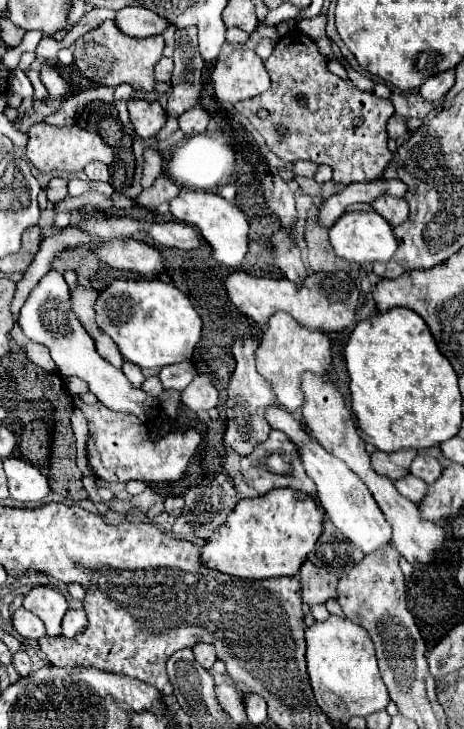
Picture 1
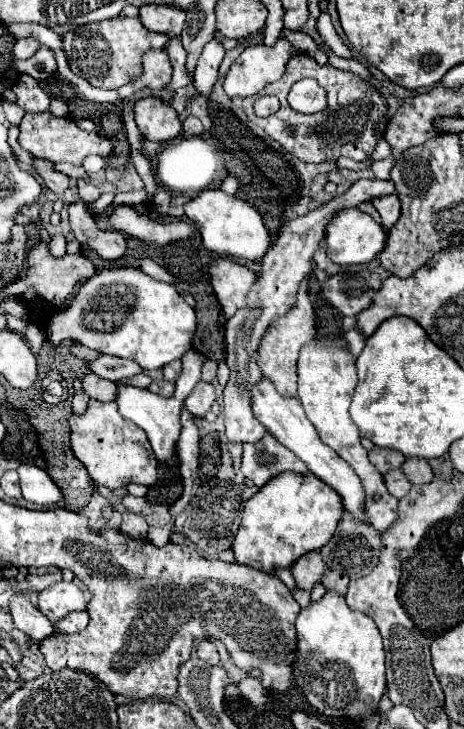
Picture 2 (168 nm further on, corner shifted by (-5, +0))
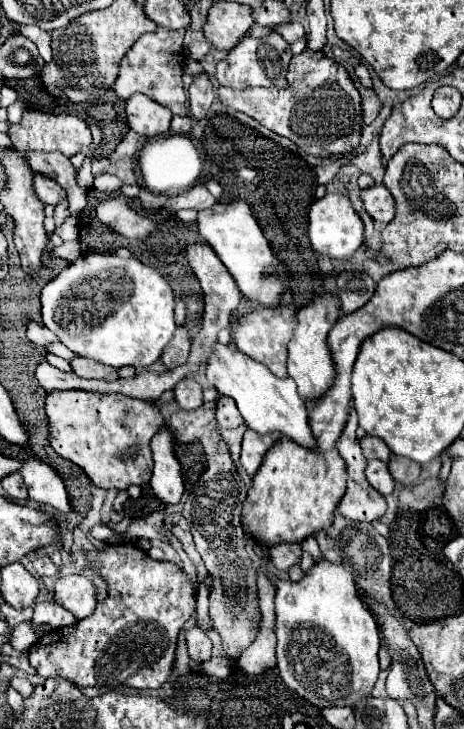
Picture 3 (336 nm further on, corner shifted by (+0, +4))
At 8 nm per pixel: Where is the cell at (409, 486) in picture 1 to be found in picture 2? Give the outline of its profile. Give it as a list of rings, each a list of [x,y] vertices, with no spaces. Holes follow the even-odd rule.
[[[401,469],[387,471],[385,483],[387,483],[389,493],[395,495],[397,499],[403,499],[403,497],[409,493],[409,487],[411,487],[411,481],[407,481],[407,475],[405,475]]]

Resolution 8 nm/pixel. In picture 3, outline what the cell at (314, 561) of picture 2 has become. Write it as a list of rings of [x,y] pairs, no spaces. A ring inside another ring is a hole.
[[[282,543],[270,547],[270,561],[278,571],[288,571],[302,557],[302,549],[298,543]]]

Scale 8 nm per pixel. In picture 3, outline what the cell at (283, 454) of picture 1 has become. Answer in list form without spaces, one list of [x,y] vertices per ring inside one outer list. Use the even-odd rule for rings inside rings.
[[[248,429],[244,433],[242,439],[242,453],[240,453],[240,463],[246,469],[246,473],[250,477],[254,477],[254,473],[258,471],[258,467],[262,465],[262,459],[266,455],[266,451],[278,441],[278,433],[256,433],[252,429]]]

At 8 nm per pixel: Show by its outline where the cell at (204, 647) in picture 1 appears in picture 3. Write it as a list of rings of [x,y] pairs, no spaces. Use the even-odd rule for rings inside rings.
[[[190,627],[186,631],[186,645],[188,645],[188,655],[196,661],[208,661],[210,659],[210,651],[212,651],[212,641],[210,637],[198,627]]]

